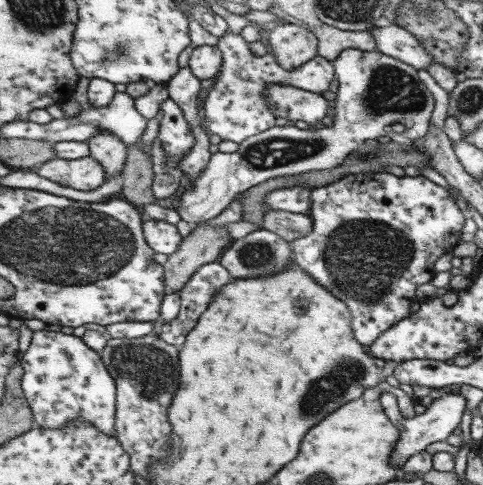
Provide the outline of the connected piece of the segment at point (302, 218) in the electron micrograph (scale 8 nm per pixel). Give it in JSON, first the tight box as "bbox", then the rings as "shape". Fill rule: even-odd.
{"bbox":[264,210,312,243],"shape":[[[270,210],[264,214],[264,228],[293,243],[312,231],[312,223],[305,214],[284,210]]]}

